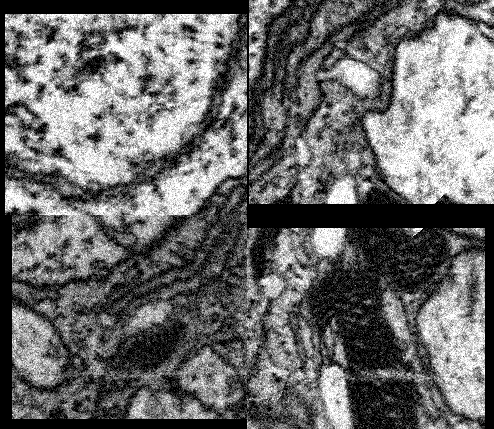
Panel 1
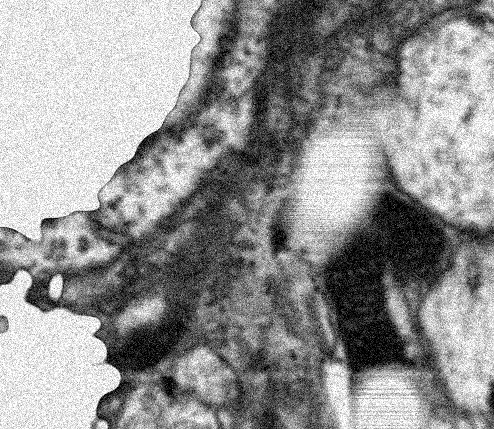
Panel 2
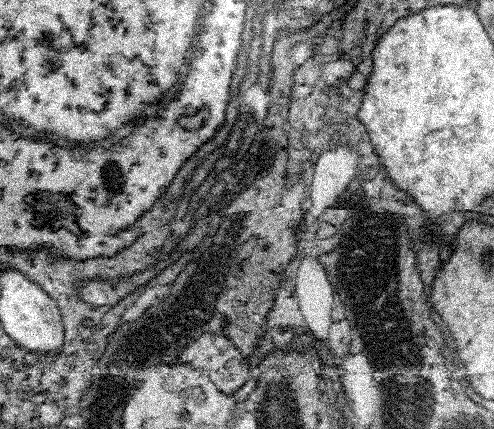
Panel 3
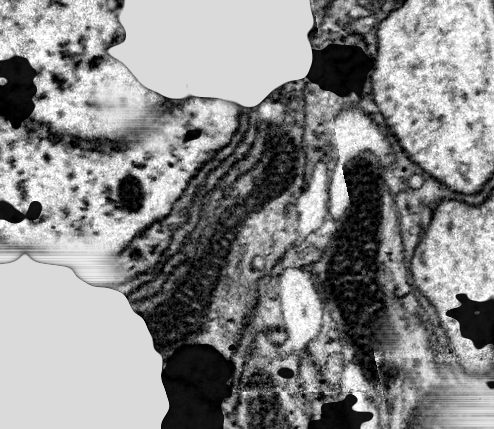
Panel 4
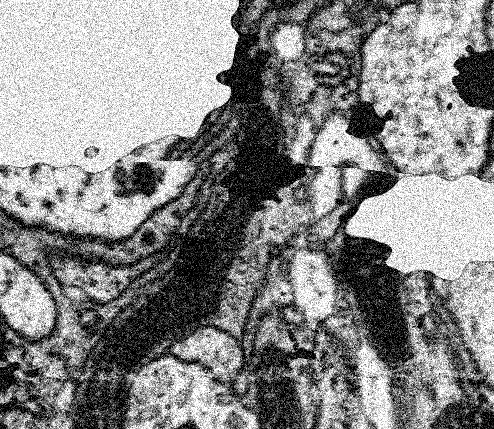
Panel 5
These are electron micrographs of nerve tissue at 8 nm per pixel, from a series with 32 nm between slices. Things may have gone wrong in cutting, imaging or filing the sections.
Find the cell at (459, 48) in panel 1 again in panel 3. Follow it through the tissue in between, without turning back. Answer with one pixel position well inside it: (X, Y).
(439, 107)

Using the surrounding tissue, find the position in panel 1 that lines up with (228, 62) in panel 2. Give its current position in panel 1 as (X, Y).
(224, 86)

